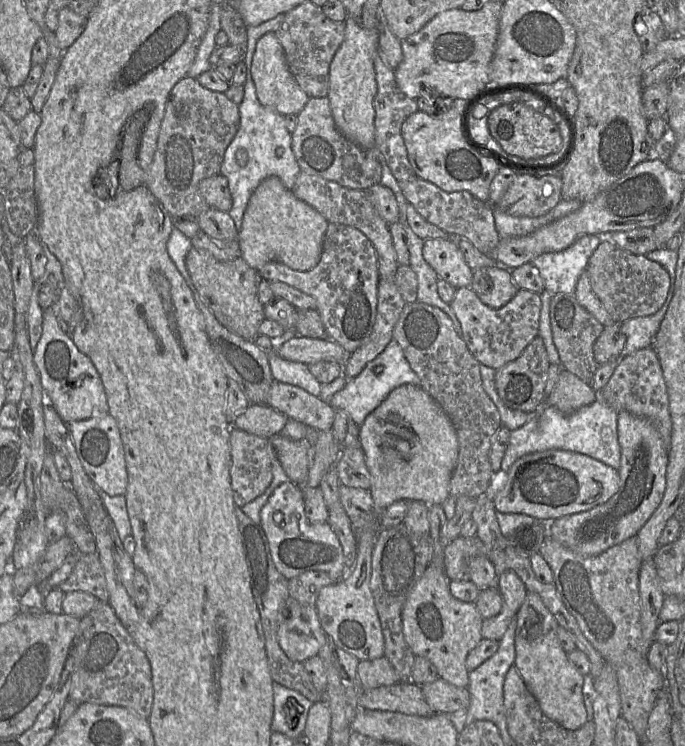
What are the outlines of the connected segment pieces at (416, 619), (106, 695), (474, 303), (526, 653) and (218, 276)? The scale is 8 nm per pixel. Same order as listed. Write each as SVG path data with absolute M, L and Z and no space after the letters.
M429 564L408 595L402 615L403 633L413 653L429 659L435 665L439 678L455 686L467 688L470 671L467 668L466 659L469 652L483 639L481 629L484 618L474 602L463 602L451 594L450 583L445 567Z
M99 600L95 607L80 619L73 645L74 668L69 700L77 704L124 707L147 720L153 704L149 661L107 601Z
M470 287L456 289L449 304L461 325L461 337L474 358L482 365L498 370L515 360L526 346L538 336L541 308L540 295L518 289L505 306L493 309L483 304Z
M527 591L515 621L517 627L514 665L526 686L545 716L568 730L580 728L588 720L582 695L583 675L561 647L556 634L557 622L537 593Z
M194 246L187 253L185 264L202 301L217 320L231 332L254 341L259 335L260 324L266 319L264 305L258 298L258 271L251 268L242 257L230 262L219 261L207 251Z

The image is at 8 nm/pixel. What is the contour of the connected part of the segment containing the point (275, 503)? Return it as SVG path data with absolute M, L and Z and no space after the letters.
M291 481L282 483L260 511L260 523L267 537L276 569L287 580L307 571L324 571L336 580L346 574L341 543L328 522L311 523L304 512L304 487Z

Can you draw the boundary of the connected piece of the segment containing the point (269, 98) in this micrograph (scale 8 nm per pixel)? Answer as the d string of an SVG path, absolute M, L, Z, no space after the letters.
M274 33L262 36L255 47L250 73L259 102L282 116L299 115L310 97L299 87L286 62L283 47Z

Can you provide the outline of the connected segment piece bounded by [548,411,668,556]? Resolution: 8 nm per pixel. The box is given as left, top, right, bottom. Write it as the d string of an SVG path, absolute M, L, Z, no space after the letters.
M619 411L617 412L617 433L621 450L620 466L618 468L620 484L617 492L605 503L590 510L565 515L548 523L549 537L583 556L596 556L607 548L631 536L636 536L640 528L658 507L665 491L668 447L663 443L651 421L627 411Z

